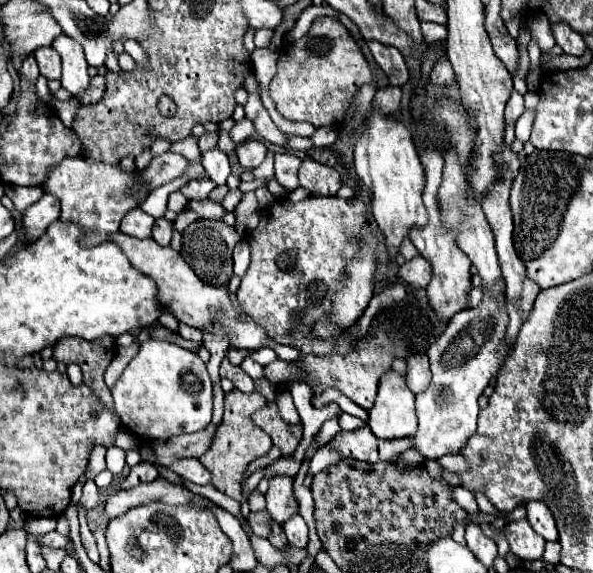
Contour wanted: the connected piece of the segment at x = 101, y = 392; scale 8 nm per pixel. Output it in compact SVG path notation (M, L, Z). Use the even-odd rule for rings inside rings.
M62 337L56 345L54 345L54 359L60 363L66 363L66 365L70 365L70 363L76 363L76 365L80 365L80 369L82 369L82 373L84 373L84 385L88 385L94 393L96 393L96 397L100 399L100 403L108 409L108 411L112 411L114 415L116 415L116 411L114 411L114 403L112 403L112 395L110 395L110 389L106 387L106 383L104 383L104 371L106 371L106 367L110 365L110 361L114 359L114 339L112 337L106 337L106 339L96 339L96 341L84 341L84 339L80 339L80 337Z

